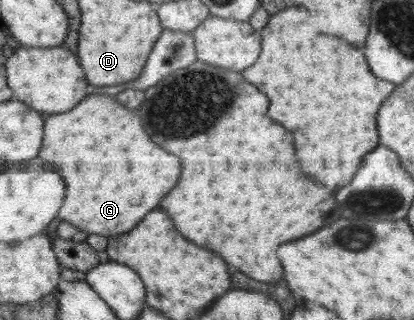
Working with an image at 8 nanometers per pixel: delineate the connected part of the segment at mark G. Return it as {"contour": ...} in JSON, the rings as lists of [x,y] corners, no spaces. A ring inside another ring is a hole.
{"contour":[[[91,94],[74,109],[59,114],[50,114],[44,121],[42,147],[37,155],[45,162],[58,167],[58,173],[66,181],[66,199],[57,216],[61,222],[70,222],[89,235],[116,237],[136,227],[148,211],[152,211],[160,199],[178,183],[182,163],[176,155],[164,151],[144,133],[140,117],[122,107],[113,96]]]}

